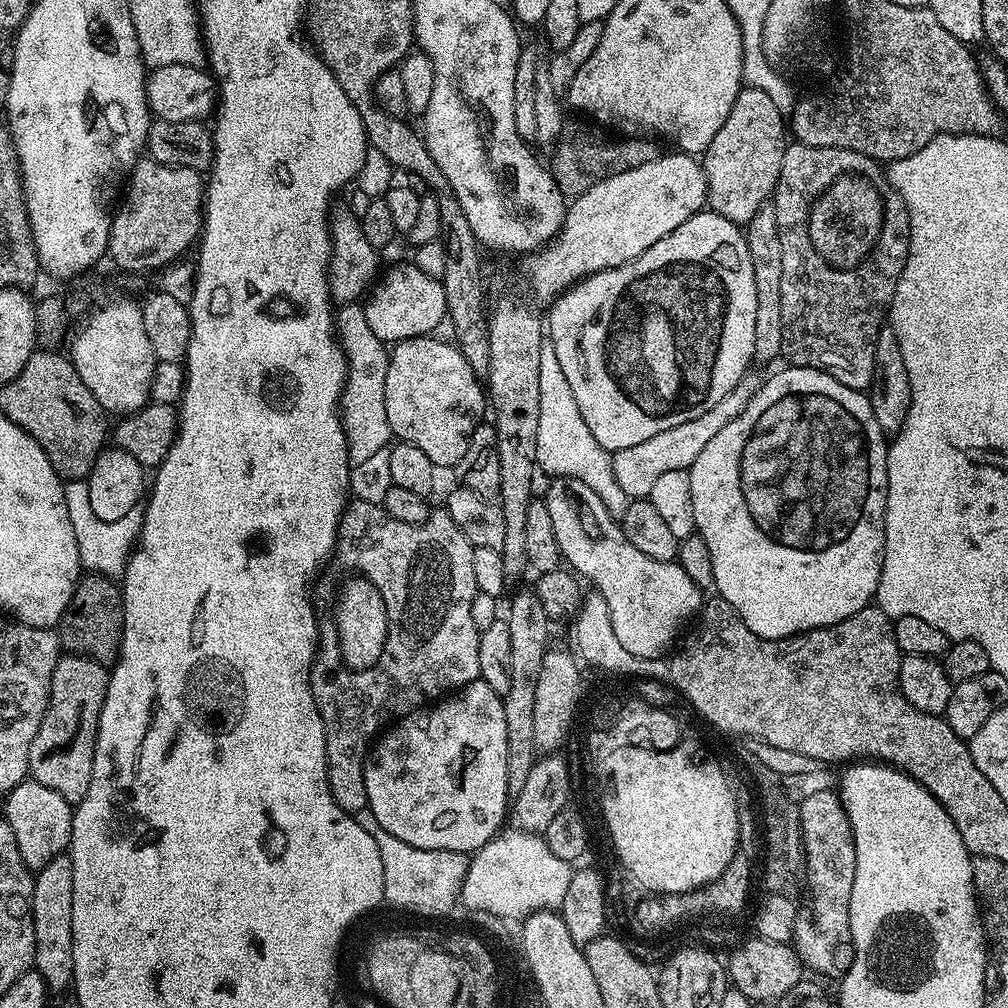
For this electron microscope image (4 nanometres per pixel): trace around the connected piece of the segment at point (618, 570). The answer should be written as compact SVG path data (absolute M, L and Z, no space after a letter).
M562 476L551 481L546 503L550 510L550 518L554 522L554 538L558 538L561 557L567 567L577 577L588 579L591 587L606 598L606 606L610 610L610 622L614 626L614 634L618 634L618 642L643 660L659 660L664 651L672 644L672 639L680 632L680 627L691 621L702 607L702 589L694 582L678 562L667 560L658 562L654 558L646 558L642 550L630 546L626 534L619 523L606 510L602 498L586 486L586 482L578 482L578 478Z

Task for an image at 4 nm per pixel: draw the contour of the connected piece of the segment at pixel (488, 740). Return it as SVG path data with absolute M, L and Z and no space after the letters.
M471 680L455 694L400 717L371 745L364 761L364 777L367 811L374 814L383 830L422 850L478 851L505 827L504 815L510 812L504 697L484 680Z

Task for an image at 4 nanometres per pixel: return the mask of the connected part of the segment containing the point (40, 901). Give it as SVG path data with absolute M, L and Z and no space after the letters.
M68 854L55 856L46 866L38 869L34 876L32 891L32 913L34 914L34 938L36 939L35 971L53 993L60 992L72 984L74 974L74 934L72 933L72 911L74 910L74 866Z

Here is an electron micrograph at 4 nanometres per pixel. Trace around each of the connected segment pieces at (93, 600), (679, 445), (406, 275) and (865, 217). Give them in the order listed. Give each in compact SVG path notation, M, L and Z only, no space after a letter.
M96 573L83 575L77 581L75 592L60 620L58 635L61 647L67 653L79 652L101 662L115 661L124 636L123 593L119 585L111 577Z
M752 374L745 375L744 379L738 382L738 386L734 386L734 390L726 394L726 398L718 402L718 406L706 410L706 414L698 418L690 418L690 422L682 422L682 426L670 426L670 430L662 430L662 434L654 434L654 438L646 438L646 442L638 442L638 446L626 446L626 450L611 453L614 482L618 482L618 486L622 486L622 490L626 490L630 498L648 497L654 481L661 474L692 467L694 458L698 458L698 454L706 450L710 438L714 438L714 434L718 434L718 430L722 430L726 422L742 414L742 410L755 395L757 387L758 380L755 380Z
M414 262L396 264L385 275L383 273L371 289L368 299L364 304L366 322L370 330L387 344L431 335L447 317L443 283L423 273Z
M844 168L836 175L831 175L827 184L820 187L820 196L816 198L814 218L812 218L812 230L803 232L807 239L807 249L811 249L812 256L828 268L828 270L860 270L867 264L876 249L880 247L880 241L884 237L885 225L889 225L888 202L883 199L883 185L878 181L879 177L857 168Z

